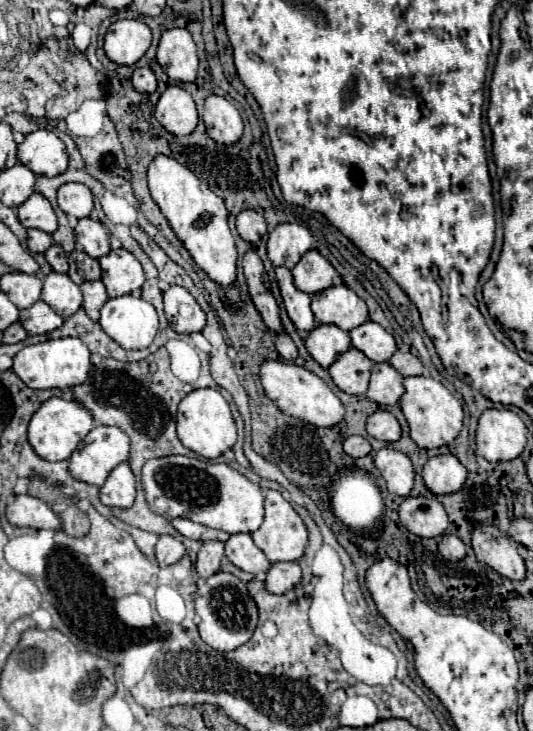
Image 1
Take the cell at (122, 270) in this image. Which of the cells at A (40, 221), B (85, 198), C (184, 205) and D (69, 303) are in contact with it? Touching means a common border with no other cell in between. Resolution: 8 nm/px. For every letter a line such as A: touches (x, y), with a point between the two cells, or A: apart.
A: apart
B: apart
C: apart
D: apart

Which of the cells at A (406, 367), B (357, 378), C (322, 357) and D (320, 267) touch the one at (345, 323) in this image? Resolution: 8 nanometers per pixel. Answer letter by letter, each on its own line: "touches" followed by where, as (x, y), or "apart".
A: apart
B: apart
C: touches (335, 326)
D: touches (322, 290)

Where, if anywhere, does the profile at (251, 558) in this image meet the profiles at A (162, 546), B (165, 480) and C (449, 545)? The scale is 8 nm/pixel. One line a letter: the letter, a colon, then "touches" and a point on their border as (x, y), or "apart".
A: apart
B: touches (240, 532)
C: apart

